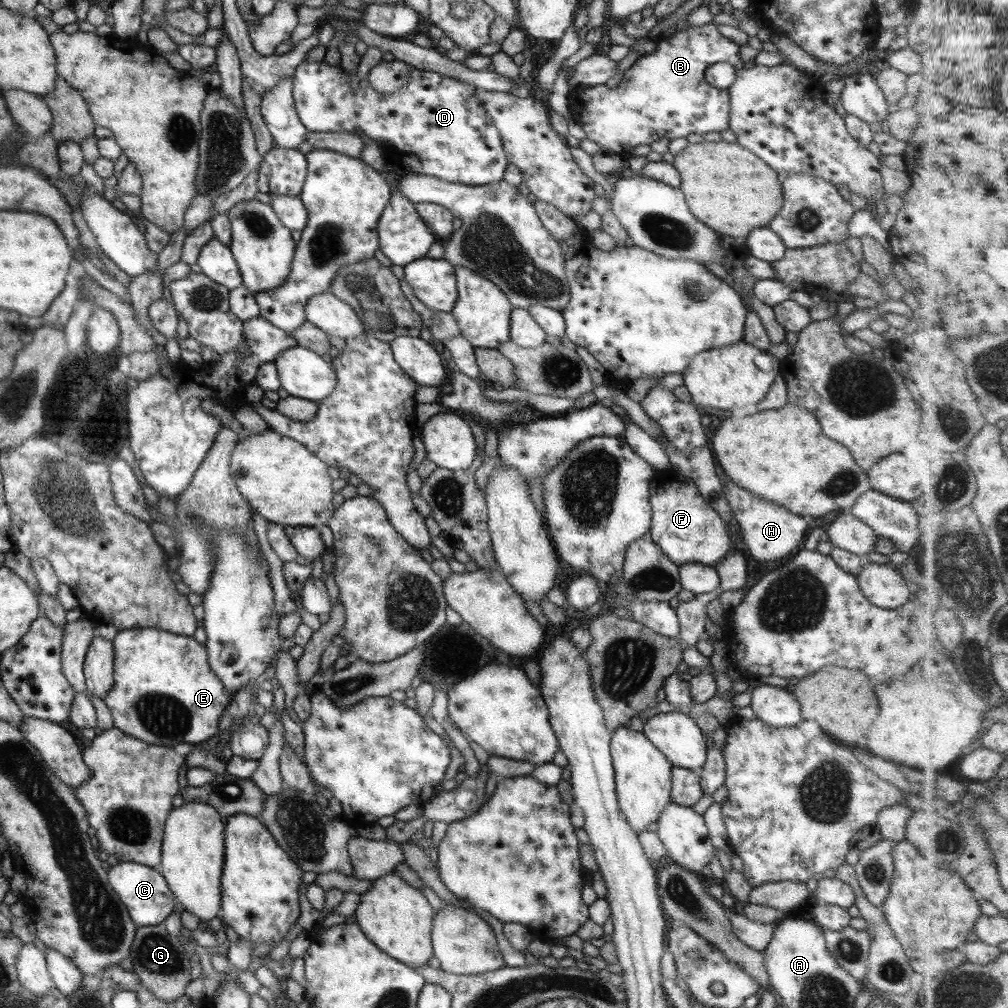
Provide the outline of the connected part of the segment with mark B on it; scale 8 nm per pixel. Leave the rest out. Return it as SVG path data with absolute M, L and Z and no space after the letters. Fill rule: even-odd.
M712 23L688 25L657 43L657 51L636 60L616 88L609 90L606 85L598 85L570 92L572 118L580 122L587 138L596 142L604 153L628 157L636 146L650 145L661 138L672 140L729 128L728 89L710 86L705 73L716 62L726 62L736 70L743 68L741 46L722 36Z

